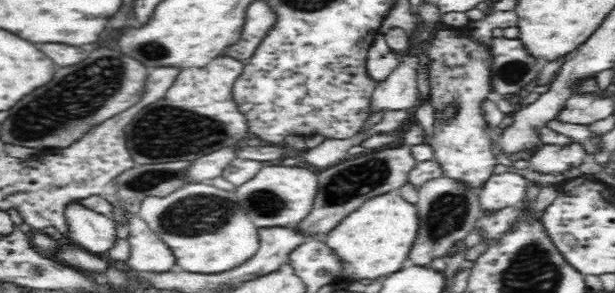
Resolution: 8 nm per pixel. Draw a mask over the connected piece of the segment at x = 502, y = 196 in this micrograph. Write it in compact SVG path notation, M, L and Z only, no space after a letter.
M504 172L493 174L478 192L479 206L482 210L500 210L506 206L519 206L524 200L528 180L520 174Z

